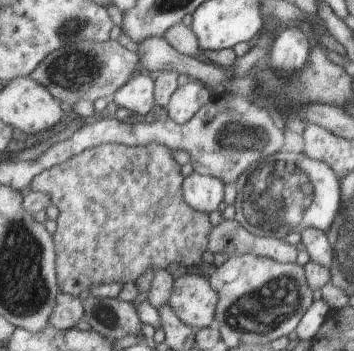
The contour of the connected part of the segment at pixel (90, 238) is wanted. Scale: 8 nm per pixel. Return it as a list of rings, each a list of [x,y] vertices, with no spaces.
[[[110,141],[88,148],[34,178],[30,185],[32,192],[48,194],[51,204],[60,211],[58,228],[53,235],[59,293],[79,296],[81,291],[98,284],[116,282],[123,286],[128,282],[134,283],[136,274],[128,272],[130,262],[136,262],[136,272],[144,274],[146,268],[154,266],[156,254],[162,256],[162,252],[166,254],[166,264],[176,262],[188,267],[203,262],[202,255],[208,248],[208,236],[213,225],[208,213],[193,210],[184,201],[184,176],[172,151],[162,144],[125,146]]]

